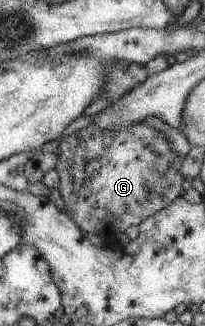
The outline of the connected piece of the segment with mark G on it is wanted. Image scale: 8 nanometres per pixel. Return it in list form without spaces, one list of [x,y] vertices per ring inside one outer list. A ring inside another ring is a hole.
[[[143,121],[118,130],[100,130],[90,123],[58,142],[55,169],[60,180],[57,190],[64,202],[64,213],[82,233],[96,235],[99,229],[107,230],[110,234],[124,232],[181,196],[183,178],[178,170],[180,162],[182,157],[172,152],[164,134]]]

